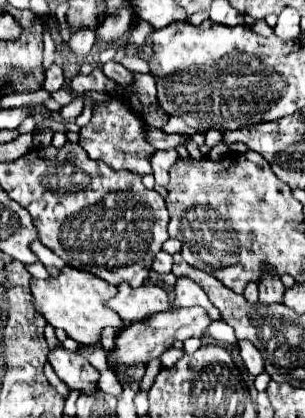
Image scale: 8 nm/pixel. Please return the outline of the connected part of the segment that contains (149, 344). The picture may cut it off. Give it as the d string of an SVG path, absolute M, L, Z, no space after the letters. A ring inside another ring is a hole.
M189 307L189 309L175 309L175 311L165 311L165 313L157 313L149 323L133 323L129 329L125 329L119 339L115 349L107 355L109 361L109 369L115 371L119 363L141 363L141 361L151 361L157 359L165 349L169 349L173 345L175 339L189 339L189 337L203 337L207 325L209 325L209 317L201 307Z

